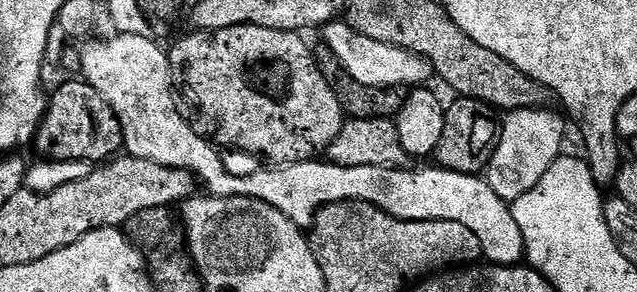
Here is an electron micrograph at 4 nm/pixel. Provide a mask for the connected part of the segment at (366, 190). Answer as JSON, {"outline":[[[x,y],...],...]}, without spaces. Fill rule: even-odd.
{"outline":[[[120,32],[119,37],[111,37],[108,41],[92,40],[92,45],[82,46],[83,70],[82,80],[93,86],[109,103],[109,107],[117,115],[123,128],[123,144],[126,152],[132,157],[149,159],[158,165],[187,169],[200,182],[207,184],[206,192],[216,197],[252,197],[258,201],[269,203],[277,211],[284,213],[294,225],[307,227],[315,220],[316,213],[327,205],[337,201],[364,201],[367,205],[375,205],[381,211],[393,215],[402,221],[452,221],[461,223],[477,235],[483,248],[483,257],[493,265],[517,265],[524,260],[525,250],[523,236],[513,219],[508,202],[501,200],[487,186],[482,176],[470,173],[454,173],[452,169],[411,169],[412,167],[341,167],[332,165],[330,160],[316,159],[302,161],[296,165],[282,167],[263,167],[256,173],[247,173],[238,177],[235,173],[227,173],[223,161],[218,157],[216,146],[207,138],[197,135],[197,131],[177,108],[177,97],[173,92],[173,74],[168,54],[163,53],[150,41],[150,36],[136,32]]]}

